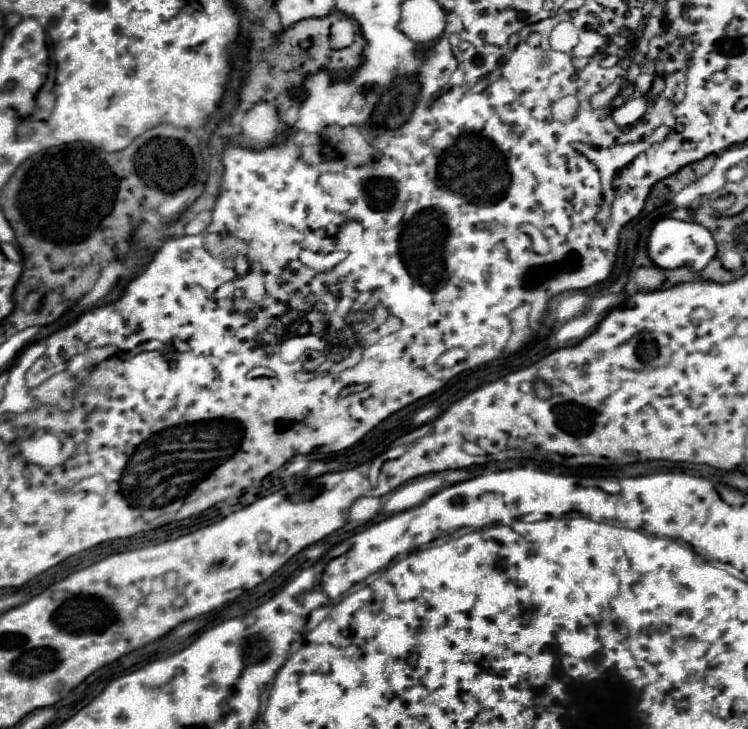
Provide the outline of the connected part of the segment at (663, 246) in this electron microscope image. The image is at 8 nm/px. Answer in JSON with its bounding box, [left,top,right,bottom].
[646,218,717,270]

